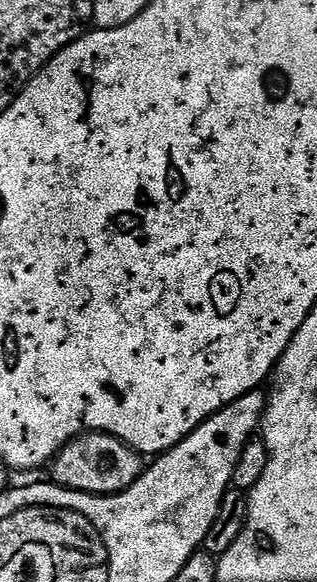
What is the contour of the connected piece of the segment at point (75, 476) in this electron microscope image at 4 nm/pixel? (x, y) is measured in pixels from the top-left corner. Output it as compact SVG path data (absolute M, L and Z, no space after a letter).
M83 432L70 440L49 465L53 483L59 488L71 488L74 492L87 492L93 496L114 496L128 490L141 478L144 471L143 457L129 448L120 438L107 432Z

